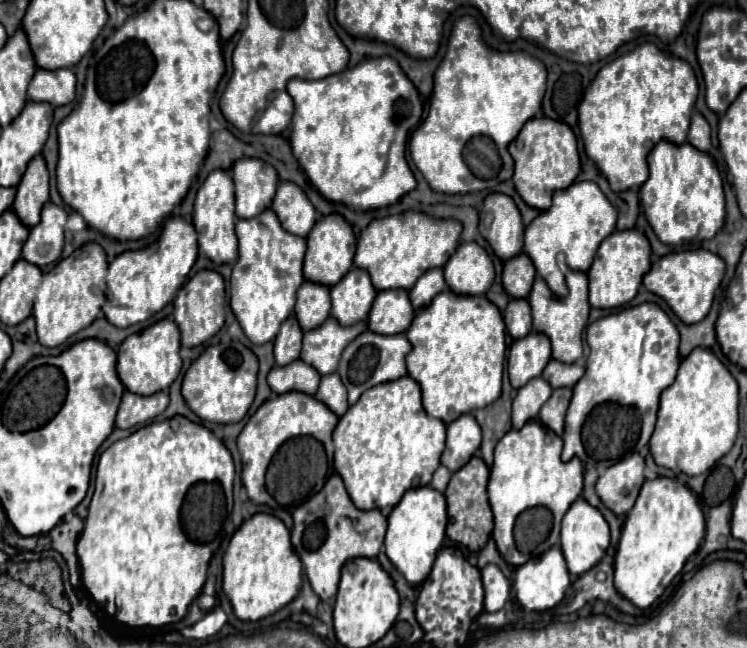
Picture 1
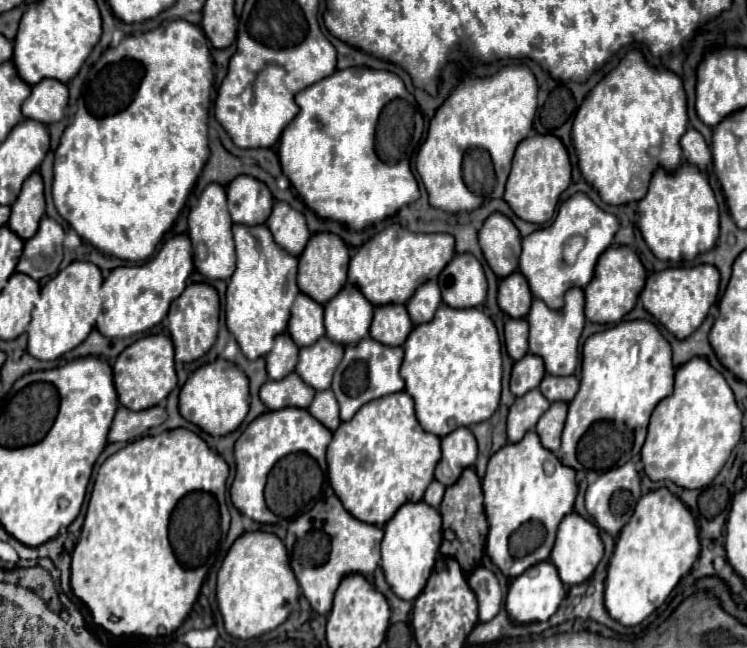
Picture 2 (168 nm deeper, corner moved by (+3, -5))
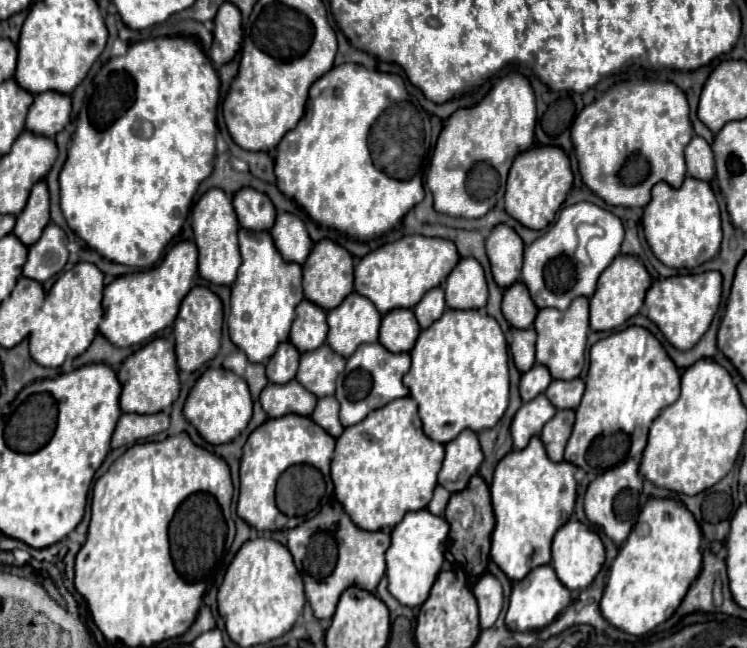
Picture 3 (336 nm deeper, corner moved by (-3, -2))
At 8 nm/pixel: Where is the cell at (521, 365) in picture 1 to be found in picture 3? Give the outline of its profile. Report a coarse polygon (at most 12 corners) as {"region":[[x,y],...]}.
{"region":[[535,364],[521,376],[521,400],[529,402],[551,384],[545,366]]}

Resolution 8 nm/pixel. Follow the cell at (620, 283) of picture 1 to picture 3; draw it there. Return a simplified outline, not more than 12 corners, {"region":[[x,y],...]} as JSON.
{"region":[[619,254],[589,300],[591,330],[623,326],[639,312],[651,276]]}

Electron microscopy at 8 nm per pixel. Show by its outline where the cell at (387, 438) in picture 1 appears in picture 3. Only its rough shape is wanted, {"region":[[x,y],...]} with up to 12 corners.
{"region":[[413,398],[337,438],[335,498],[361,530],[431,502],[445,446]]}

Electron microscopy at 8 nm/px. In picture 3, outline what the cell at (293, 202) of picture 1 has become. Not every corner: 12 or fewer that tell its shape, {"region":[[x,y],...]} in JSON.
{"region":[[279,214],[271,238],[285,262],[303,264],[311,252],[305,224]]}

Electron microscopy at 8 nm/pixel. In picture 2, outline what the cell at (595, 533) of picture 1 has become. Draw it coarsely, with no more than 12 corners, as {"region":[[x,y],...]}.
{"region":[[563,517],[551,561],[565,585],[587,581],[603,557],[599,527]]}

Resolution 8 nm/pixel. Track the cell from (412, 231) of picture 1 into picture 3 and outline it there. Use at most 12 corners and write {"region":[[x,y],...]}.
{"region":[[403,236],[355,266],[381,314],[415,308],[457,266],[451,240]]}

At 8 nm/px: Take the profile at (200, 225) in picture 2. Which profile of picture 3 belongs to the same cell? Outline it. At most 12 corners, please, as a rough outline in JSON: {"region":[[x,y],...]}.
{"region":[[207,190],[193,208],[199,274],[231,286],[241,262],[227,194]]}

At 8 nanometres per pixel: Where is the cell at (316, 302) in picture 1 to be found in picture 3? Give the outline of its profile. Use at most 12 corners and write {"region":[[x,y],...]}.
{"region":[[303,300],[289,342],[303,354],[327,338],[325,310]]}

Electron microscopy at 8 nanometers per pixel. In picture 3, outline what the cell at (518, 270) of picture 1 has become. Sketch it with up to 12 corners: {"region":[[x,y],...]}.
{"region":[[521,282],[503,294],[503,314],[513,328],[529,328],[537,308]]}

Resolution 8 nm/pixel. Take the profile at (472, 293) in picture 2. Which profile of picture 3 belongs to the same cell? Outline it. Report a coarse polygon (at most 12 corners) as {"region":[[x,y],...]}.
{"region":[[461,258],[445,282],[447,306],[487,304],[487,282],[475,258]]}

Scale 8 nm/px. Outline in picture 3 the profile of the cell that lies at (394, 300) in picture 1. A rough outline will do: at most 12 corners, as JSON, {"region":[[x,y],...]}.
{"region":[[413,310],[383,316],[379,342],[411,352],[419,332]]}

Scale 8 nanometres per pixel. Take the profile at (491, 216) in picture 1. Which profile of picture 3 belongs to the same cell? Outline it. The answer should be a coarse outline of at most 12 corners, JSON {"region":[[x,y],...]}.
{"region":[[505,224],[487,238],[487,256],[497,286],[519,280],[523,240]]}

